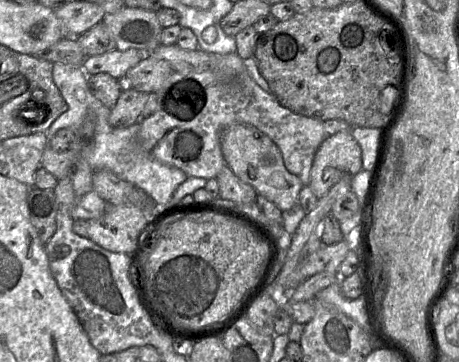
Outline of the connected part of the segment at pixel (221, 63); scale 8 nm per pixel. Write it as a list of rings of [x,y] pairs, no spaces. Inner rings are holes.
[[[236,52],[227,55],[211,53],[210,68],[202,72],[173,72],[156,92],[156,96],[157,110],[139,121],[138,142],[155,160],[182,170],[187,177],[215,179],[226,166],[221,149],[222,132],[236,124],[247,124],[267,135],[279,148],[287,170],[296,175],[303,185],[308,185],[315,153],[330,136],[326,134],[322,120],[292,112],[282,106],[272,93],[259,87]]]

